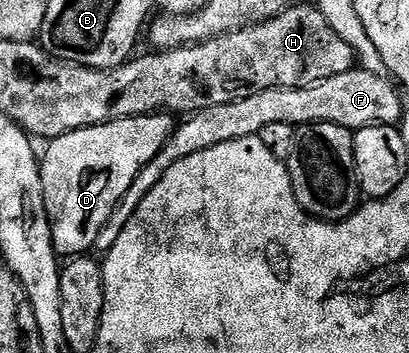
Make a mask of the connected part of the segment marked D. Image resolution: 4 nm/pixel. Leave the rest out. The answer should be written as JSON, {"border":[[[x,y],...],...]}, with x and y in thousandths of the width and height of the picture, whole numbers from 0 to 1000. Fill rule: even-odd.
{"border":[[[359,320],[350,331],[286,337],[254,354],[230,354],[161,377],[132,391],[117,408],[125,414],[115,425],[103,425],[95,493],[134,714],[147,731],[181,734],[230,708],[237,666],[247,666],[247,643],[257,643],[279,592],[298,572],[308,541],[325,527],[337,490],[403,416],[430,357],[430,334],[416,320]]]}

